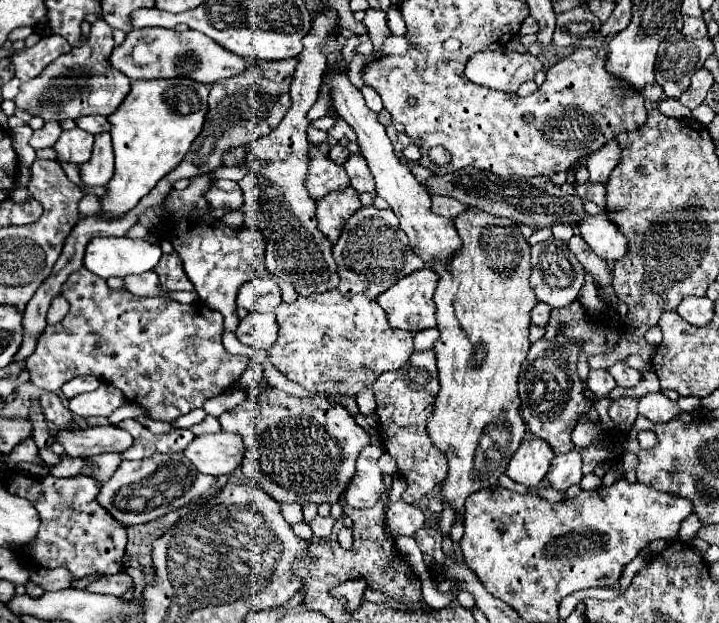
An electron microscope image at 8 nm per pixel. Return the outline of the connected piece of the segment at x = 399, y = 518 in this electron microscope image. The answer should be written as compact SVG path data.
M401 499L389 507L387 525L397 535L413 535L425 527L425 515L421 509L417 509L415 505L409 505Z

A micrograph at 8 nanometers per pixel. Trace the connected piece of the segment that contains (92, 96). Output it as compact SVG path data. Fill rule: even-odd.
M99 17L91 23L89 41L83 47L73 47L69 53L57 57L49 63L37 77L21 83L15 95L15 107L27 111L33 117L43 117L45 121L65 121L83 115L111 115L121 101L127 97L131 85L117 69L111 69L109 57L113 51L113 29Z

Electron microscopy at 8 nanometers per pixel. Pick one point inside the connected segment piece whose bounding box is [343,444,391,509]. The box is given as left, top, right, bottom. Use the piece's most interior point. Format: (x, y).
(366, 488)

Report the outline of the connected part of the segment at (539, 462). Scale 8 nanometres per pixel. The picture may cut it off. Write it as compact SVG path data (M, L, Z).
M535 437L535 439L523 441L509 461L507 475L529 489L535 489L547 475L547 469L553 457L555 457L553 449L543 439Z

